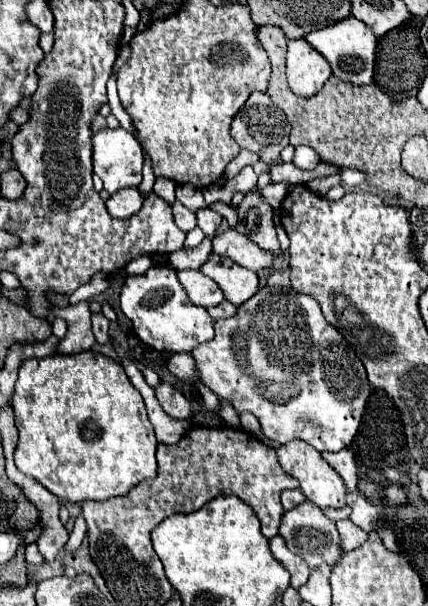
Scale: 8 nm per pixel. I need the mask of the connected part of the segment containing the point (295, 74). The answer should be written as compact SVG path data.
M305 39L289 41L285 73L291 91L299 97L313 97L331 77L329 63Z

